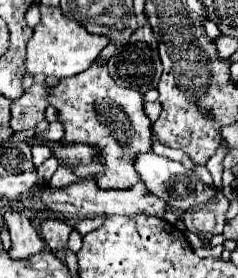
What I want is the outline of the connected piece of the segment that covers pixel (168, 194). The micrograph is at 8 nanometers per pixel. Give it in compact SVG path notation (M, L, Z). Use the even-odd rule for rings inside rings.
M142 153L140 157L136 157L136 171L140 173L142 183L148 187L148 191L152 191L158 197L162 197L168 203L168 207L172 211L178 211L178 213L194 209L198 205L204 205L212 197L218 195L218 189L214 185L202 183L194 171L182 167L182 163L176 163L172 159L160 157L156 153Z

